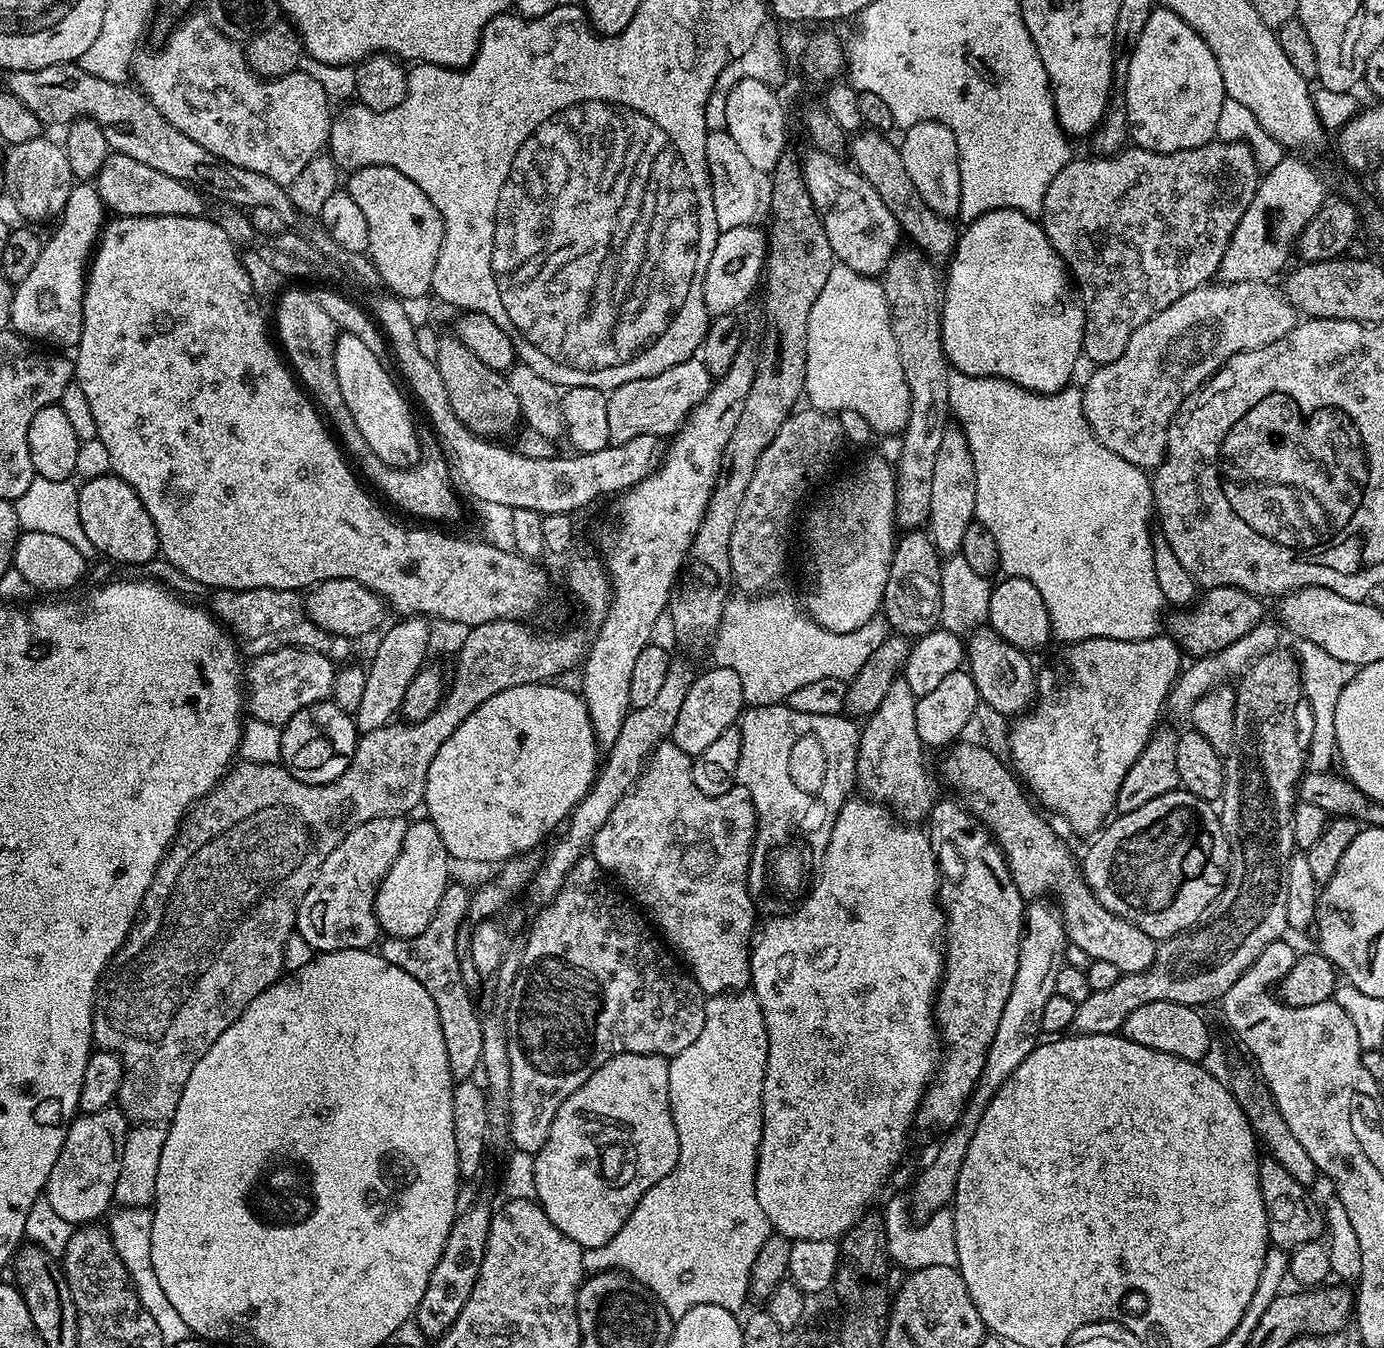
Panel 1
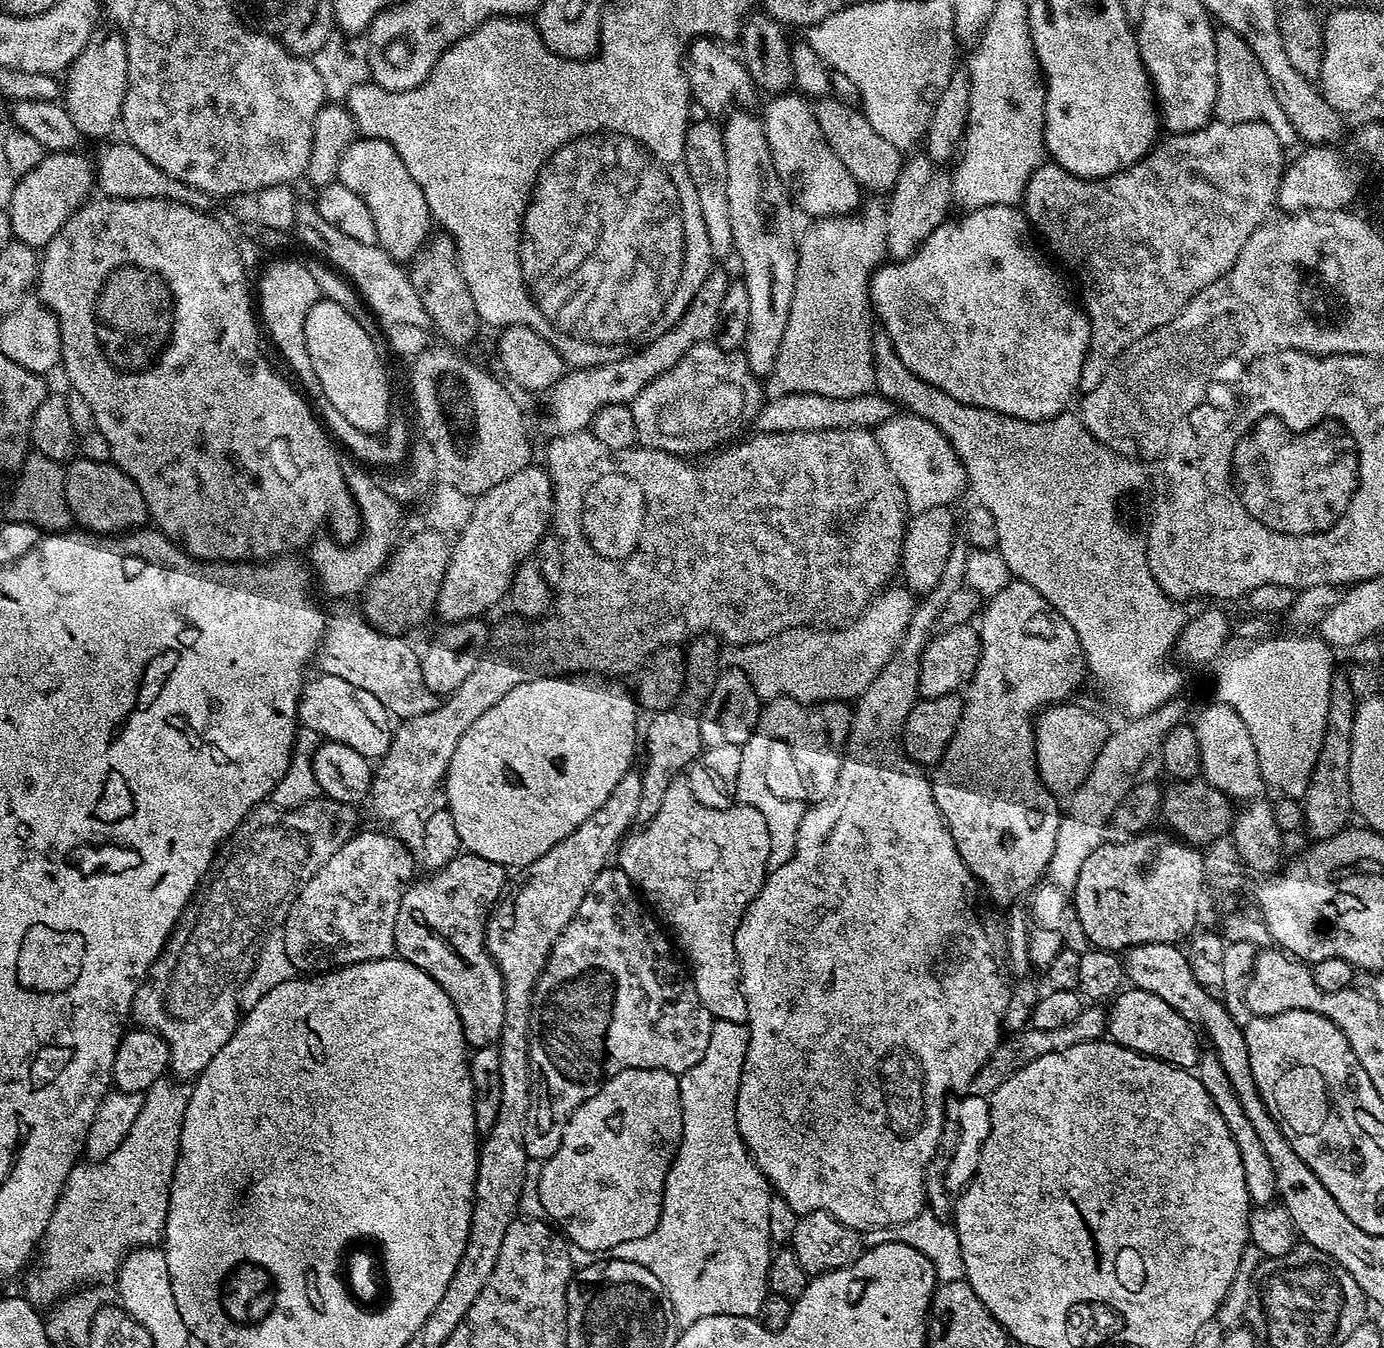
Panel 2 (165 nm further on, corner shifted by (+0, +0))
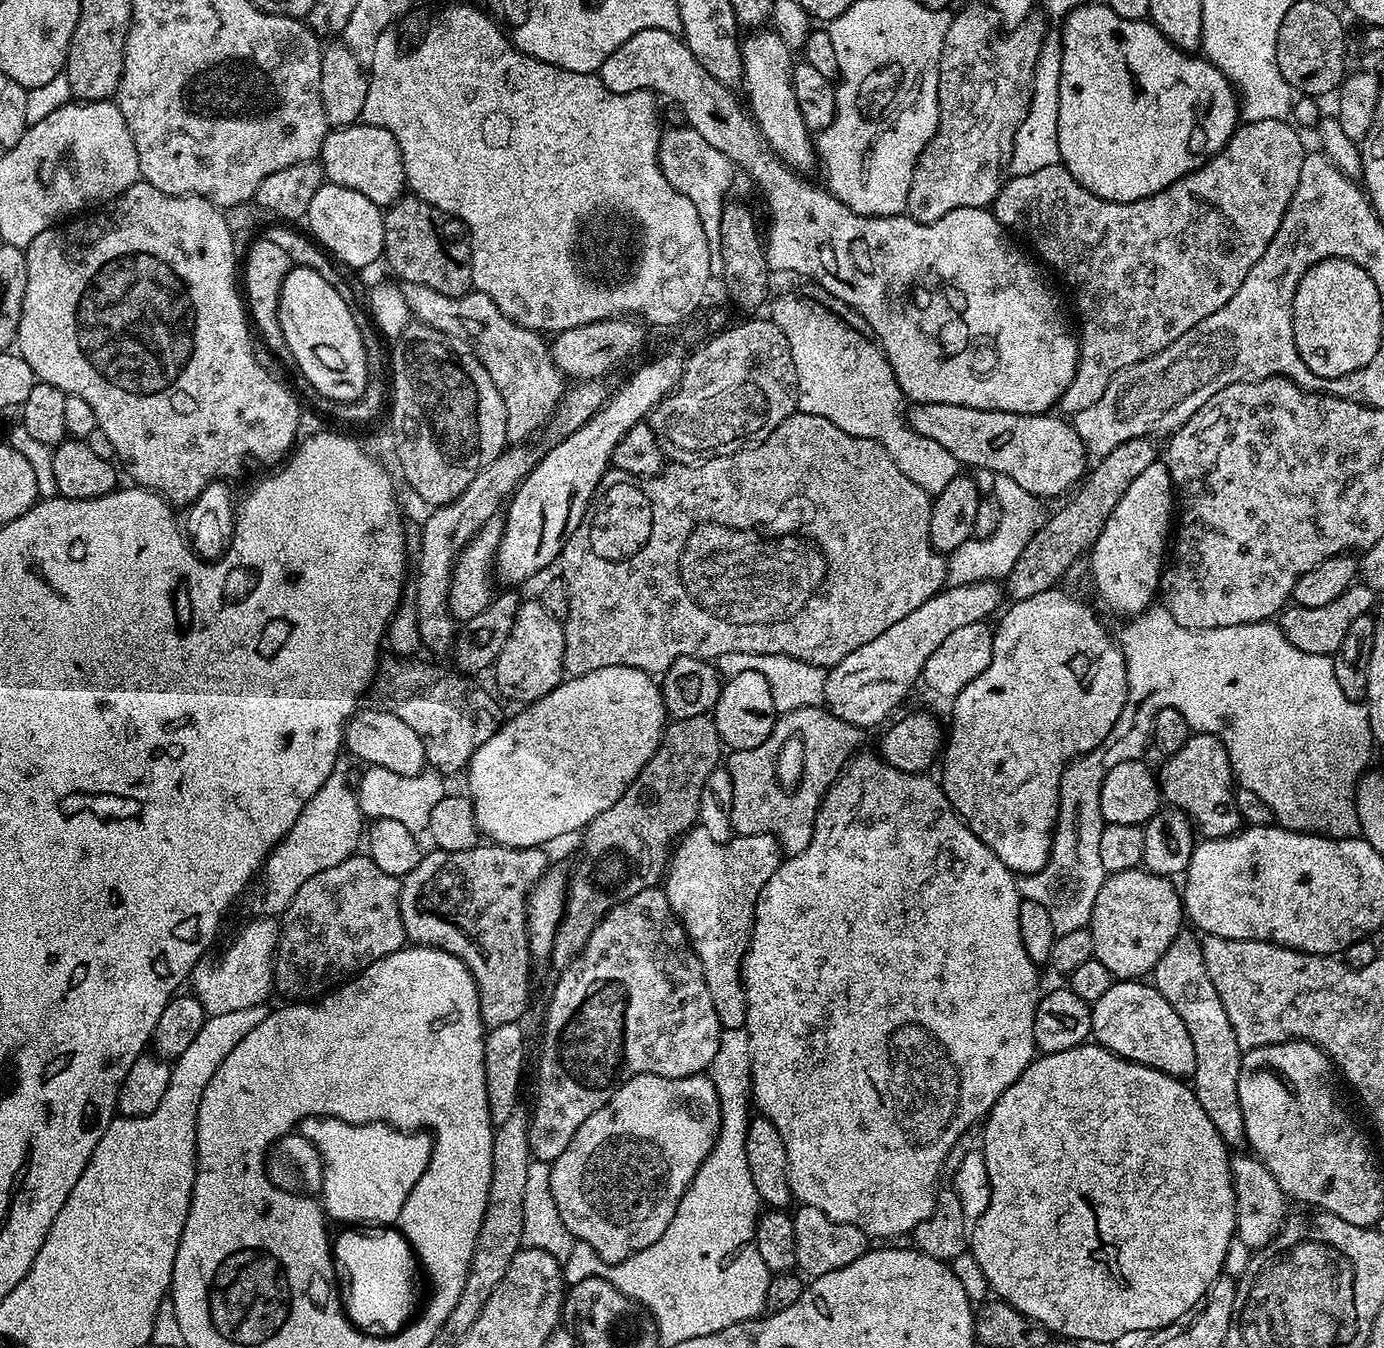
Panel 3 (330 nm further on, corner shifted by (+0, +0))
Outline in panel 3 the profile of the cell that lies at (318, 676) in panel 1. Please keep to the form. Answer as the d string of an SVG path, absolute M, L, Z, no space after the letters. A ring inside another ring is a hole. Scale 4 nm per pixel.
M367 706L361 707L349 720L344 728L344 748L346 752L364 766L384 767L395 774L406 775L413 778L419 777L419 772L426 768L428 759L426 750L422 746L422 738L387 710L375 712Z

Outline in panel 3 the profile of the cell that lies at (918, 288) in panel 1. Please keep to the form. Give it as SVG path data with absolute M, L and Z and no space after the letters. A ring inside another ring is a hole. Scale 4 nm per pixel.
M982 2L980 4L972 4L969 8L964 8L960 13L957 14L956 12L951 17L949 29L946 30L945 34L945 44L941 54L940 69L938 70L938 110L940 111L938 126L940 129L932 135L930 142L922 150L922 154L914 166L914 174L910 178L910 190L906 197L907 215L917 220L920 224L938 222L938 218L950 214L950 210L958 210L959 208L988 208L992 201L995 200L996 195L1000 193L1002 183L1000 168L1002 172L1002 166L1007 165L1008 158L1012 155L1012 139L1014 134L1018 130L1018 126L1022 126L1028 109L1032 106L1032 75L1036 69L1036 62L1040 57L1040 51L1044 45L1044 37L1046 35L1044 20L1036 15L1029 14L1016 28L1007 30L1002 30L992 9Z

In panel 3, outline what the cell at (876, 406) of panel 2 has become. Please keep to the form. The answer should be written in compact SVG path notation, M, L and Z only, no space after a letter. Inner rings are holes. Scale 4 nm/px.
M915 403L907 411L906 423L953 454L959 465L1010 476L1026 492L1047 498L1060 495L1068 486L1075 487L1088 468L1088 453L1075 428L1067 419L1052 415L978 410L954 403Z

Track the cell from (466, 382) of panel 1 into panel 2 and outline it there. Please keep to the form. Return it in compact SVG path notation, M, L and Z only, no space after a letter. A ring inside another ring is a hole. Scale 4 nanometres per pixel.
M447 234L433 235L418 259L411 265L410 275L414 290L418 290L418 298L422 298L422 306L426 306L426 314L432 319L431 327L441 336L445 345L456 350L464 350L467 344L476 340L482 329L482 321L474 306L474 298L470 294L470 286L466 286L466 278L462 278L460 263L456 257L456 244Z

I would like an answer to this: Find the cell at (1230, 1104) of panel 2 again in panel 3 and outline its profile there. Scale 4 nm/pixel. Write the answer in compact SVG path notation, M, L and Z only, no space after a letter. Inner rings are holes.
M1181 930L1174 942L1170 942L1166 954L1158 958L1156 967L1152 969L1150 980L1162 994L1162 998L1166 998L1170 1006L1174 1006L1174 1014L1182 1018L1186 1034L1190 1034L1190 1042L1194 1042L1194 1074L1190 1077L1190 1084L1202 1110L1206 1110L1210 1122L1214 1122L1218 1134L1229 1149L1240 1150L1248 1142L1242 1122L1242 1106L1238 1106L1238 1070L1242 1049L1238 1046L1238 1038L1234 1038L1234 1026L1230 1026L1230 1018L1226 1018L1226 1006L1222 1006L1222 998L1218 998L1218 990L1214 990L1214 982L1210 982L1210 974L1206 974L1206 958L1201 937L1195 931L1188 931Z

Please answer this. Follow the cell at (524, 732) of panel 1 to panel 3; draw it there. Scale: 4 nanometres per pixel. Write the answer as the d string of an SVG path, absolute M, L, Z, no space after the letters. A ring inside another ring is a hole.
M602 666L602 670L590 670L590 674L565 678L550 694L519 711L517 716L507 717L500 729L474 750L466 769L466 792L474 806L477 826L491 843L507 848L548 846L559 836L587 828L598 814L610 810L622 798L628 783L658 750L666 727L659 683L649 673L630 666Z

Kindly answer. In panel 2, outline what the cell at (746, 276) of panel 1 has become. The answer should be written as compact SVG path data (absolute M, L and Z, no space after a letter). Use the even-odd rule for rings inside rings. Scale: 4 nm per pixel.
M719 270L709 272L708 277L701 284L697 284L694 298L683 318L666 334L662 334L641 350L635 351L627 360L600 364L597 368L569 371L550 392L552 420L557 428L555 431L561 436L585 431L601 408L611 404L631 405L633 398L646 385L669 372L695 344L711 341L716 335L718 318L722 310L722 302L728 293L729 283L730 277L726 273L719 272Z

